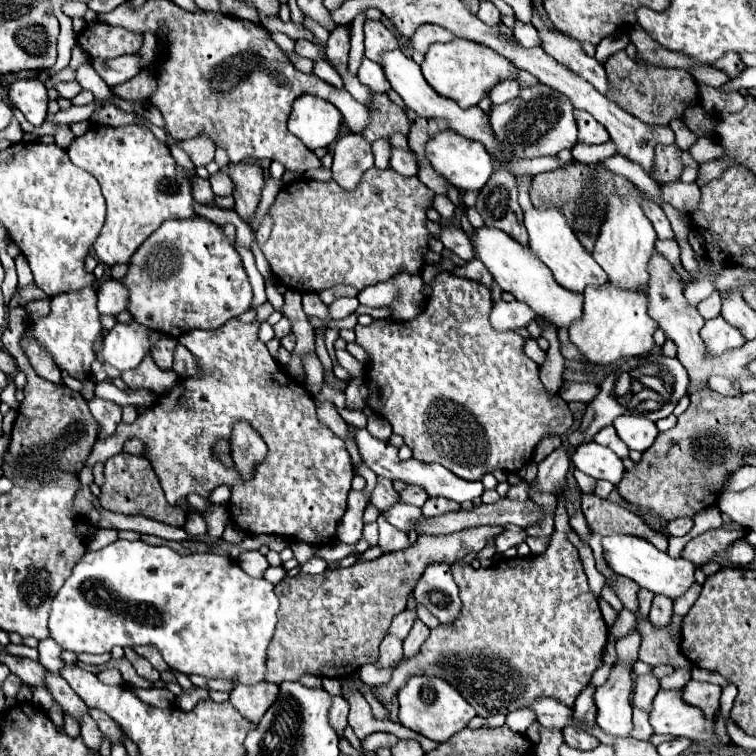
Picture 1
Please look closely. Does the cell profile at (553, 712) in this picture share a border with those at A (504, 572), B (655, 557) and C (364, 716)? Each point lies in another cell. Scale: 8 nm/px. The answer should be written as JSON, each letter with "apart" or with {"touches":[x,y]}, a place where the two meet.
{"A":{"touches":[554,699]},"B":"apart","C":"apart"}

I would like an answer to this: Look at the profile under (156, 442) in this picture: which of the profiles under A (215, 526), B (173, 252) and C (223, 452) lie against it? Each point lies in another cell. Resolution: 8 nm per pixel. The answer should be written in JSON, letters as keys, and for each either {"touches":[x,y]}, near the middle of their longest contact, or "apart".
{"A":{"touches":[229,513]},"B":{"touches":[207,329]},"C":{"touches":[219,457]}}

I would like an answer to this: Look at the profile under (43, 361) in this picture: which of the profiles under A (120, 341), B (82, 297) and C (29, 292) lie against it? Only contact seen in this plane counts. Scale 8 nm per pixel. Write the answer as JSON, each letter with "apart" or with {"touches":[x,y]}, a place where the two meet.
{"A":"apart","B":{"touches":[45,350]},"C":"apart"}

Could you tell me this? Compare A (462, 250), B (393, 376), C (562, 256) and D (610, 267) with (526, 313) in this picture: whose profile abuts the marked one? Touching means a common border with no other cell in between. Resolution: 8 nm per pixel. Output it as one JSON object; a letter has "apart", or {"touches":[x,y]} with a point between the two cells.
{"A":"apart","B":{"touches":[492,324]},"C":"apart","D":"apart"}

